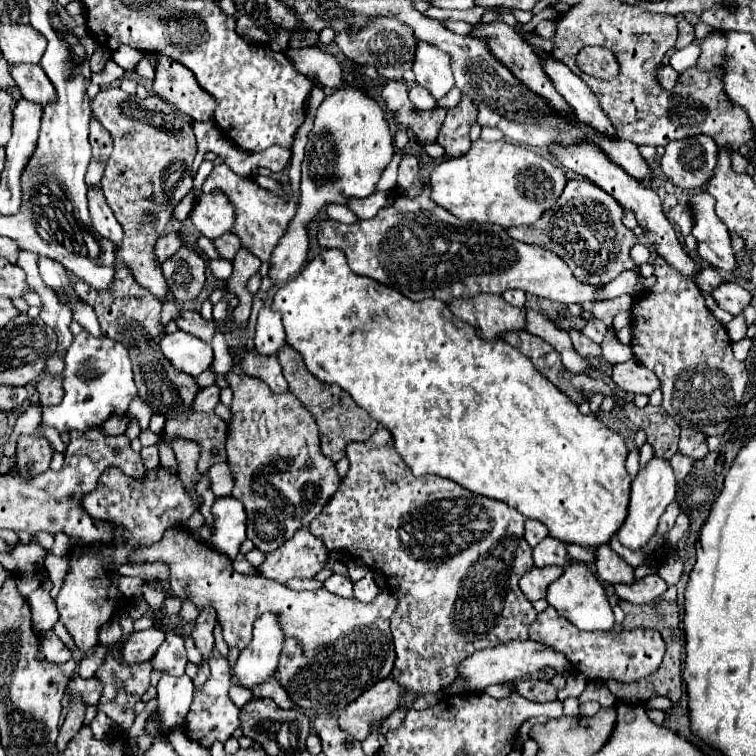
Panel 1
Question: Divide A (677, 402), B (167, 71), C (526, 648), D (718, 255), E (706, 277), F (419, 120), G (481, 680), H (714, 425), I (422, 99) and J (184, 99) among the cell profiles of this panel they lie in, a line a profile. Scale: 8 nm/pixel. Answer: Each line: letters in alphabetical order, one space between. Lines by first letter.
A H
B J
C G
D
E
F
I

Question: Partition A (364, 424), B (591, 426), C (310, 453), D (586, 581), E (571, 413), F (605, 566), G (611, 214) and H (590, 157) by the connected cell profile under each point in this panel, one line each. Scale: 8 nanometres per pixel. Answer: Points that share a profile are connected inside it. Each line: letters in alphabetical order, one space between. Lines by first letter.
A
B E
C
D
F
G
H

